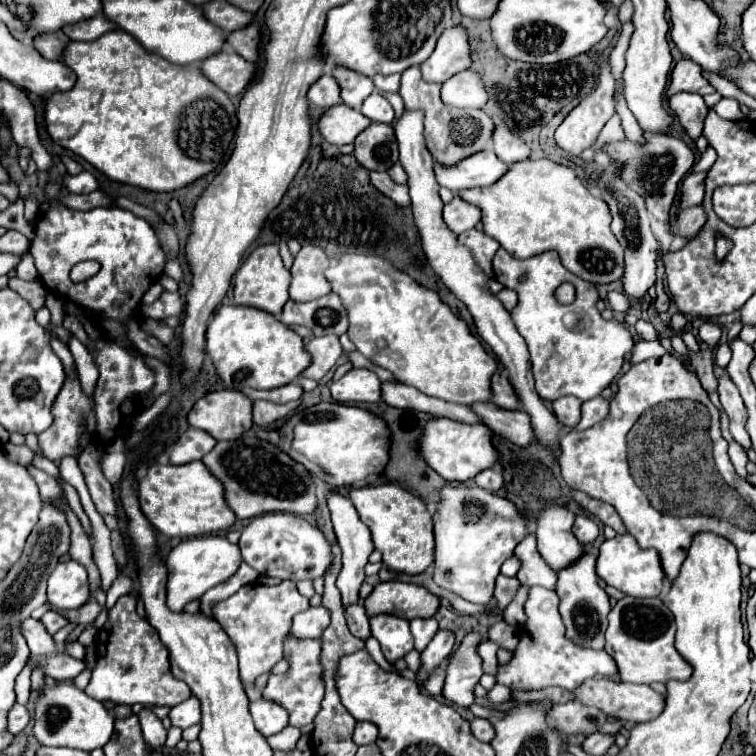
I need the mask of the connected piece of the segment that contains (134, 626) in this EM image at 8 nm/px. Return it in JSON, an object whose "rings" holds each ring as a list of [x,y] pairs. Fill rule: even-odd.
{"rings":[[[122,596],[108,612],[108,622],[96,636],[98,662],[92,678],[86,686],[86,694],[96,700],[112,700],[116,704],[152,704],[152,706],[176,706],[192,696],[186,682],[176,680],[170,672],[168,650],[160,642],[150,624],[136,612],[138,598]]]}

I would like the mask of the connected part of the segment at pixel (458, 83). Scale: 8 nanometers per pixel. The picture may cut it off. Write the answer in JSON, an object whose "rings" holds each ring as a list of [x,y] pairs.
{"rings":[[[464,70],[444,82],[442,102],[454,108],[484,108],[488,102],[488,92],[480,74],[474,70]]]}

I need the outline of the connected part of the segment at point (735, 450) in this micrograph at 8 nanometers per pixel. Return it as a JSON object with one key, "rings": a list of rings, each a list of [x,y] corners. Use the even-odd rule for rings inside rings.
{"rings":[[[730,444],[730,460],[732,460],[732,464],[734,464],[734,468],[736,468],[736,472],[738,472],[738,476],[742,476],[742,478],[746,478],[746,464],[748,464],[748,456],[746,456],[746,452],[744,452],[744,448],[740,446],[740,444]]]}

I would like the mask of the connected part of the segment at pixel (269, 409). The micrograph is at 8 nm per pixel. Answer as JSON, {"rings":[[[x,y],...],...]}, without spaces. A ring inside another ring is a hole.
{"rings":[[[256,400],[254,402],[254,424],[270,426],[276,420],[290,416],[298,406],[300,406],[300,400],[290,402],[290,404],[274,404],[274,402],[268,402],[268,400]]]}

